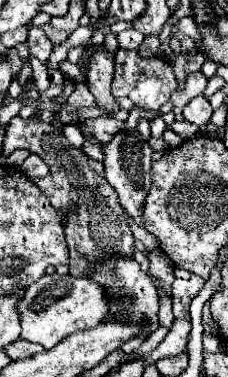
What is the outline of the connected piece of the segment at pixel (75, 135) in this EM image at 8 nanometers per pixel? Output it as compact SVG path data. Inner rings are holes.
M74 124L65 125L63 128L63 134L71 143L71 145L78 149L82 148L84 143L84 136L80 131L79 126Z

